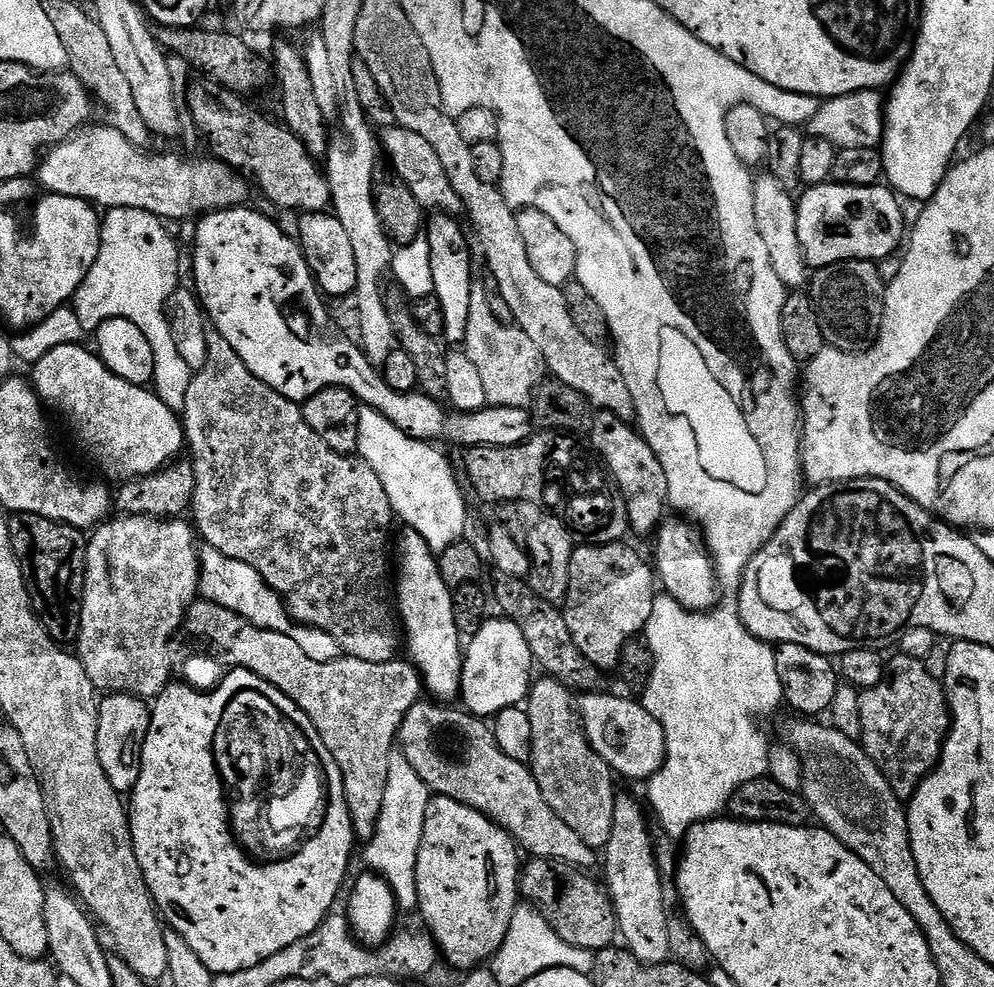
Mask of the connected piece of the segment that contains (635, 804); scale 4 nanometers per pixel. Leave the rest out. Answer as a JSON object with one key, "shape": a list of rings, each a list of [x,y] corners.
{"shape":[[[617,795],[614,830],[610,830],[610,842],[602,850],[603,883],[616,907],[616,923],[623,947],[632,952],[638,962],[649,965],[663,964],[670,956],[670,913],[664,905],[666,884],[660,878],[656,851],[652,848],[653,839],[653,833],[648,833],[648,820],[639,802],[632,796]]]}

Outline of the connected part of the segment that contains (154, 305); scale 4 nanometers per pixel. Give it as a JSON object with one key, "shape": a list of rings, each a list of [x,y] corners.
{"shape":[[[107,209],[103,213],[100,225],[100,253],[94,266],[74,297],[75,311],[104,312],[100,314],[119,314],[122,318],[133,320],[146,334],[146,342],[154,350],[156,359],[156,378],[154,391],[160,399],[165,400],[173,410],[183,409],[188,401],[188,391],[192,385],[194,370],[182,358],[178,350],[178,342],[172,333],[172,322],[166,309],[169,307],[173,294],[181,287],[180,284],[180,248],[174,237],[168,233],[169,225],[146,210],[138,209]]]}

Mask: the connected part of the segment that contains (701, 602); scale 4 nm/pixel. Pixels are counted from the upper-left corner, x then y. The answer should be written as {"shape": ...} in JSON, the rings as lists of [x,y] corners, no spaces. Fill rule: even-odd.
{"shape":[[[676,518],[680,520],[672,520],[669,519],[667,522],[661,523],[658,531],[655,533],[656,537],[656,560],[654,559],[654,571],[655,575],[658,577],[659,583],[662,585],[664,583],[664,588],[668,591],[667,595],[671,597],[671,599],[675,600],[677,604],[680,605],[682,608],[689,609],[694,612],[702,612],[713,607],[712,599],[716,596],[716,576],[712,573],[712,560],[708,557],[709,549],[706,547],[706,540],[705,537],[702,535],[701,529],[697,527],[695,523],[689,522],[687,519],[684,518]]]}

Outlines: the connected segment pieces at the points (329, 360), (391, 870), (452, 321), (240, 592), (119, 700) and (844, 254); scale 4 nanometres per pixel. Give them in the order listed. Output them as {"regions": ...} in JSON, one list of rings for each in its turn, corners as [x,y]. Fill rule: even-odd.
{"regions":[[[[241,206],[235,208],[223,208],[221,211],[213,211],[205,215],[199,221],[200,225],[196,228],[196,249],[192,252],[192,272],[196,275],[196,285],[194,291],[200,301],[201,306],[210,321],[211,327],[225,340],[230,342],[230,346],[238,354],[238,358],[242,358],[242,362],[250,370],[250,374],[254,374],[254,378],[258,378],[266,386],[270,386],[278,394],[282,394],[288,400],[297,402],[307,402],[312,399],[314,394],[324,392],[328,388],[346,388],[353,392],[356,399],[366,408],[372,408],[375,412],[381,412],[390,422],[394,422],[394,426],[398,426],[398,430],[402,430],[406,435],[414,437],[416,440],[427,440],[429,442],[441,442],[445,440],[448,444],[461,444],[464,450],[470,448],[509,448],[510,446],[518,446],[524,444],[531,436],[534,435],[534,417],[527,407],[514,408],[512,406],[489,406],[478,410],[477,412],[458,412],[449,410],[441,401],[434,400],[425,396],[420,390],[414,392],[395,392],[384,380],[384,373],[377,365],[369,362],[368,356],[365,354],[363,347],[355,339],[352,340],[332,321],[332,316],[328,313],[325,297],[319,288],[316,287],[316,277],[312,275],[308,260],[304,257],[304,252],[300,249],[299,243],[295,239],[292,240],[271,220],[268,216],[263,216],[260,212],[255,212],[249,206]]],[[[417,778],[410,779],[406,792],[401,796],[396,810],[389,809],[384,825],[377,827],[375,836],[367,841],[364,860],[371,871],[384,877],[396,896],[397,905],[401,909],[417,907],[416,899],[416,863],[418,850],[424,837],[424,823],[430,793],[423,782]]],[[[444,218],[441,224],[429,223],[426,239],[432,255],[432,277],[434,294],[440,299],[444,313],[443,337],[455,340],[463,345],[467,338],[467,320],[470,318],[470,302],[474,295],[472,289],[472,248],[468,245],[468,236],[456,218]]],[[[204,550],[200,552],[200,592],[203,599],[246,618],[254,626],[269,628],[275,632],[286,634],[310,654],[318,662],[330,662],[341,659],[342,644],[335,636],[323,632],[321,628],[310,628],[307,624],[292,619],[289,609],[279,592],[275,592],[264,580],[254,566],[246,566],[246,562],[238,562],[226,558],[221,552]]],[[[113,692],[100,700],[98,710],[98,758],[110,786],[121,794],[131,793],[140,777],[140,746],[146,742],[150,730],[152,713],[149,705],[139,696],[128,696],[124,692]]],[[[825,182],[819,186],[812,186],[807,189],[808,193],[804,197],[799,197],[796,206],[796,229],[798,230],[798,238],[800,245],[804,251],[804,259],[808,261],[813,269],[819,270],[830,266],[831,264],[841,264],[843,260],[870,260],[879,262],[893,255],[896,249],[896,200],[898,201],[897,193],[893,192],[887,186],[873,187],[856,187],[845,182]]]]}

